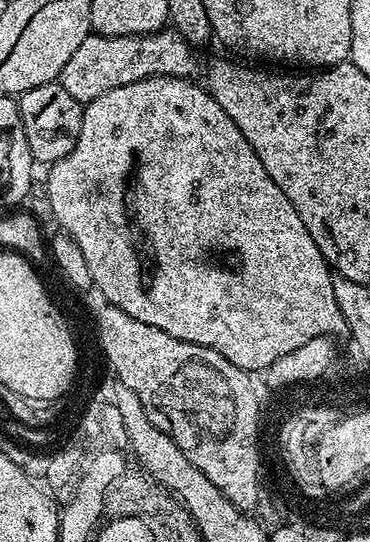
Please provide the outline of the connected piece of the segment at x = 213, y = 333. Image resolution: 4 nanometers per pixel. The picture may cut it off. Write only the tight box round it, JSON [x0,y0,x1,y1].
[47,77,344,371]

